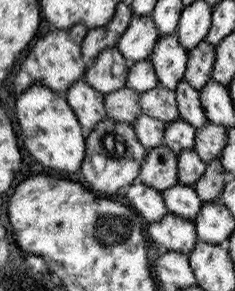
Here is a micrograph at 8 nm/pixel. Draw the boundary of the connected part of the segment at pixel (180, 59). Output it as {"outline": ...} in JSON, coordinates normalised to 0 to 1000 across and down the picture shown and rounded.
{"outline":[[[723,113],[706,127],[677,120],[630,196],[677,292],[736,316],[749,313],[757,278],[783,268],[796,203],[791,172],[766,155],[745,113]]]}

